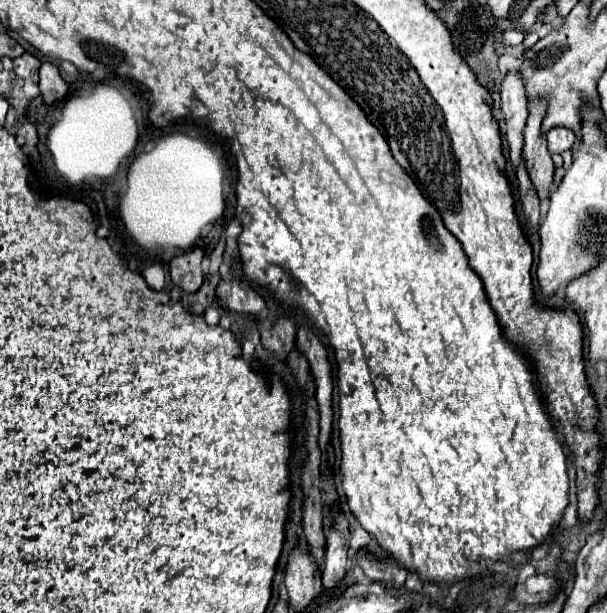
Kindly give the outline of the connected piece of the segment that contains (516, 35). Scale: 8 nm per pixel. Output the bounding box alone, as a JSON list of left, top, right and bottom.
[503,24,540,45]

